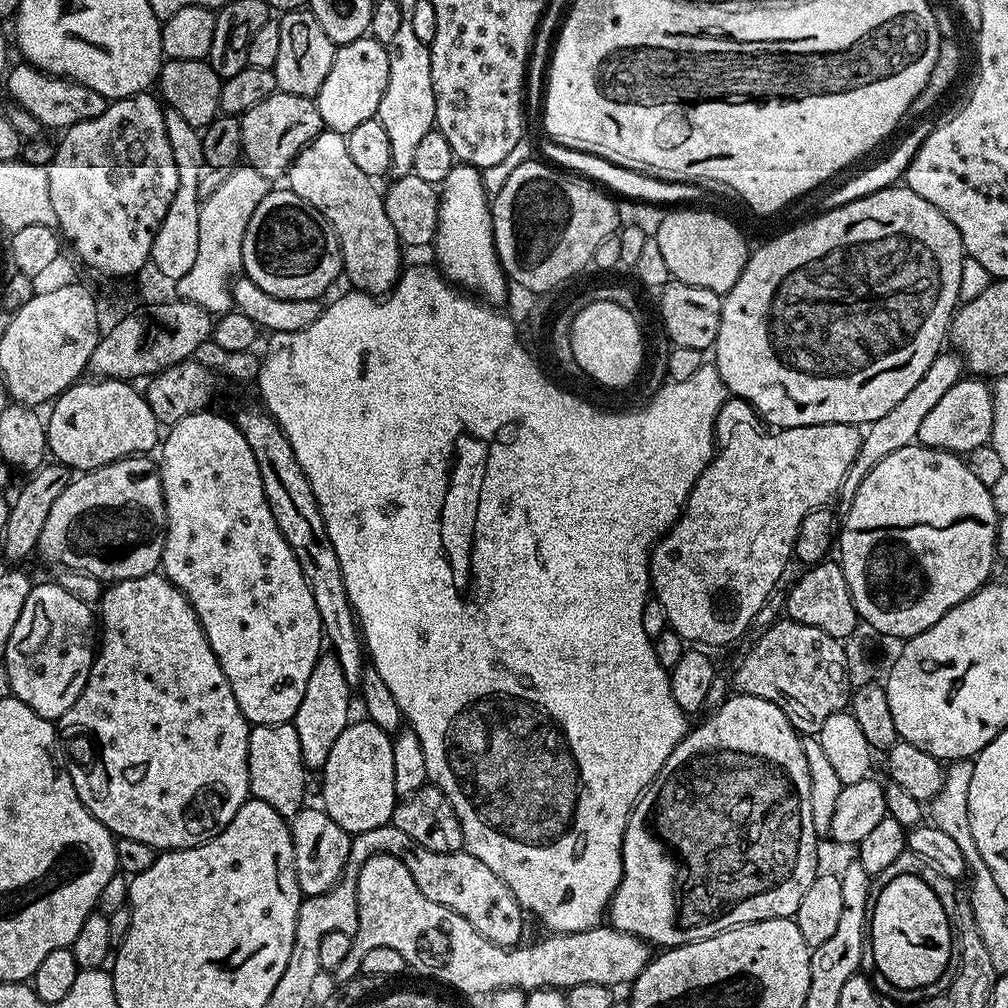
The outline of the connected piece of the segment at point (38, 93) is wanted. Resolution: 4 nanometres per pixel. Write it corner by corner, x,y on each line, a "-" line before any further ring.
20,62
20,65
15,68
16,65
6,76
8,92
16,99
13,100
15,107
30,110
30,114
34,114
34,118
38,118
38,122
42,122
45,129
70,129
78,122
98,118
98,114
105,112
109,106
109,101
105,100
102,94
98,94
98,90
90,90
63,76
51,76
49,72
33,68
27,62

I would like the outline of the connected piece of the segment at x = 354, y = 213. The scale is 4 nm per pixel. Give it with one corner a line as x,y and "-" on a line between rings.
327,130
318,133
288,167
287,180
290,191
320,213
336,235
342,272
352,283
349,285
377,298
391,292
402,271
402,245
398,234
394,234
394,226
390,226
390,218
386,218
381,189
376,189
377,181
362,174
354,158
350,158
345,133

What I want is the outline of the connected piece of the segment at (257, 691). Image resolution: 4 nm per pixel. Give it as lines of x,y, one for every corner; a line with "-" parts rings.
213,410
192,412
182,418
177,424
167,429
159,449
158,463
162,478
162,494
166,502
166,518
168,529
164,539
164,553
160,559
162,575
184,593
184,597
192,603
196,617
200,620
202,630
230,682
230,690
234,690
234,698
238,702
238,710
247,718
249,725
257,724
287,724
295,721
296,711
302,703
302,694
306,694
306,682
310,682
310,670
314,670
314,662
322,654
325,643
324,627
318,618
318,606
314,606
314,594
310,594
310,586
302,574
302,566
298,566
298,558
294,558
294,550
282,538
278,530
278,522
274,522
274,514
266,502
266,494
262,490
262,474
258,474
258,462
254,458
254,450
240,433
235,419
219,416

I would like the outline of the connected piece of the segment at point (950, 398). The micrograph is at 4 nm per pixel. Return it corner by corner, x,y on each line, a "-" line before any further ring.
961,378
942,399
926,414
922,427
918,429
916,443
926,448
937,448
943,452
976,452
992,439
994,426
994,402
991,387
980,378

